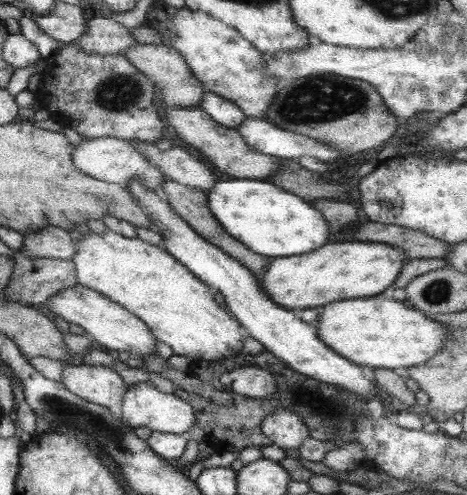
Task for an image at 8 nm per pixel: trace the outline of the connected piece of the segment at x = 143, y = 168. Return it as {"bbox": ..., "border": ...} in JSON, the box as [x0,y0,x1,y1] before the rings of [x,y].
{"bbox":[72,138,167,202],"border":[[[83,138],[75,147],[76,149],[72,153],[73,166],[80,172],[84,172],[85,175],[110,184],[125,184],[129,182],[129,179],[131,181],[135,179],[135,181],[143,183],[145,187],[149,187],[151,191],[157,192],[167,202],[167,196],[161,190],[164,175],[151,162],[145,159],[145,156],[137,148],[133,147],[129,140]]]}

